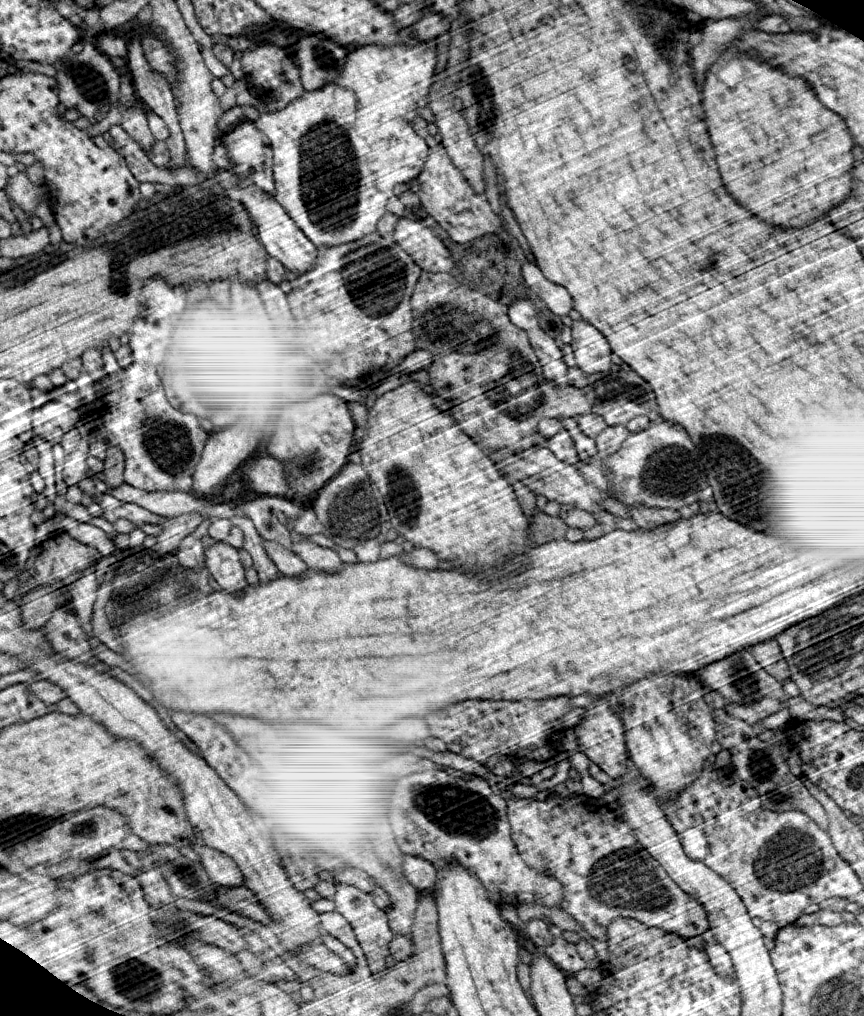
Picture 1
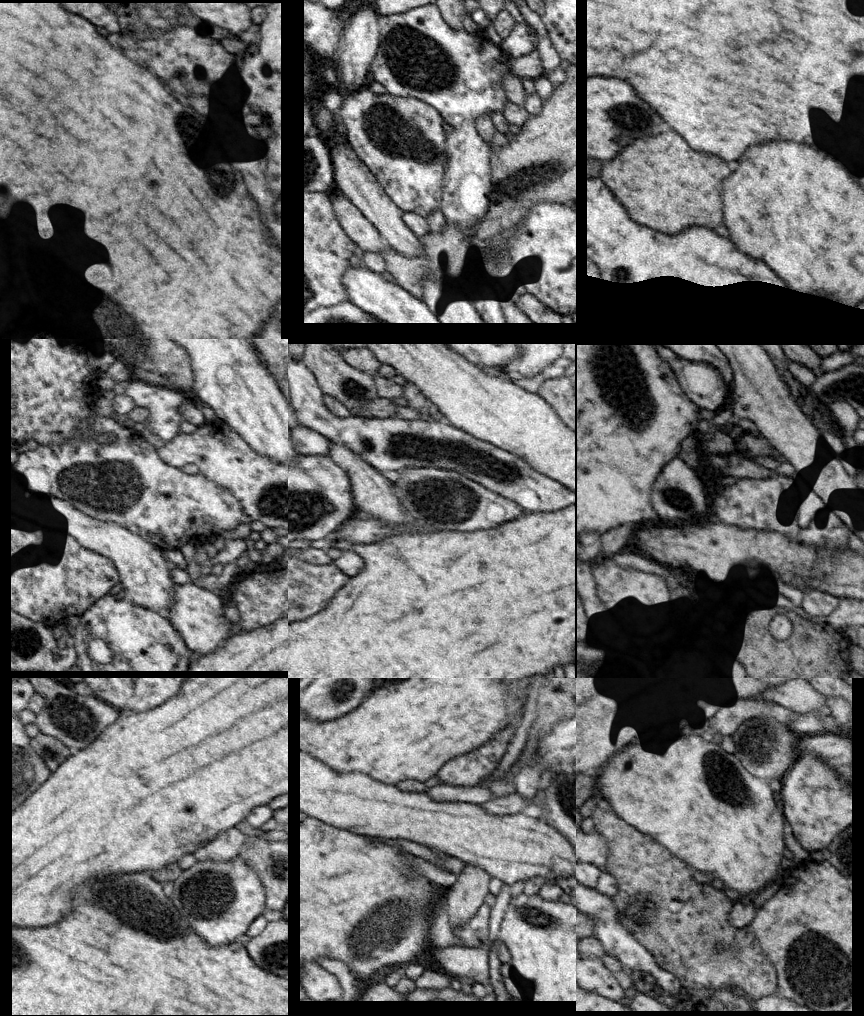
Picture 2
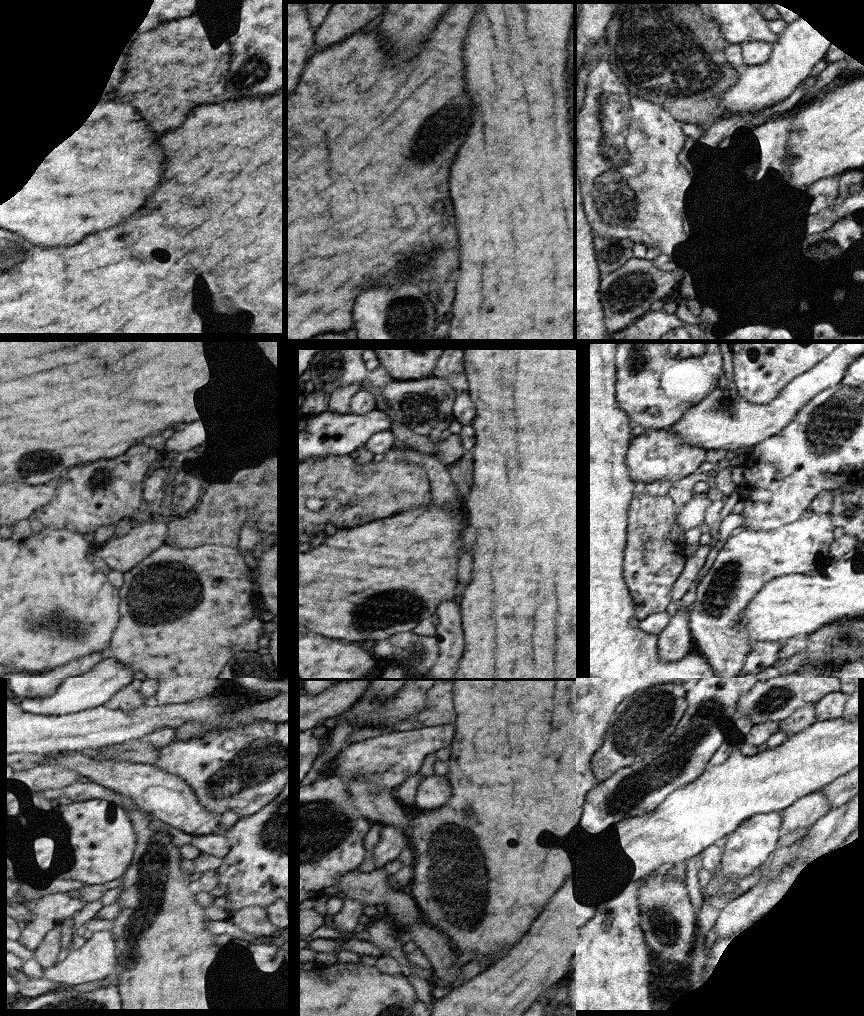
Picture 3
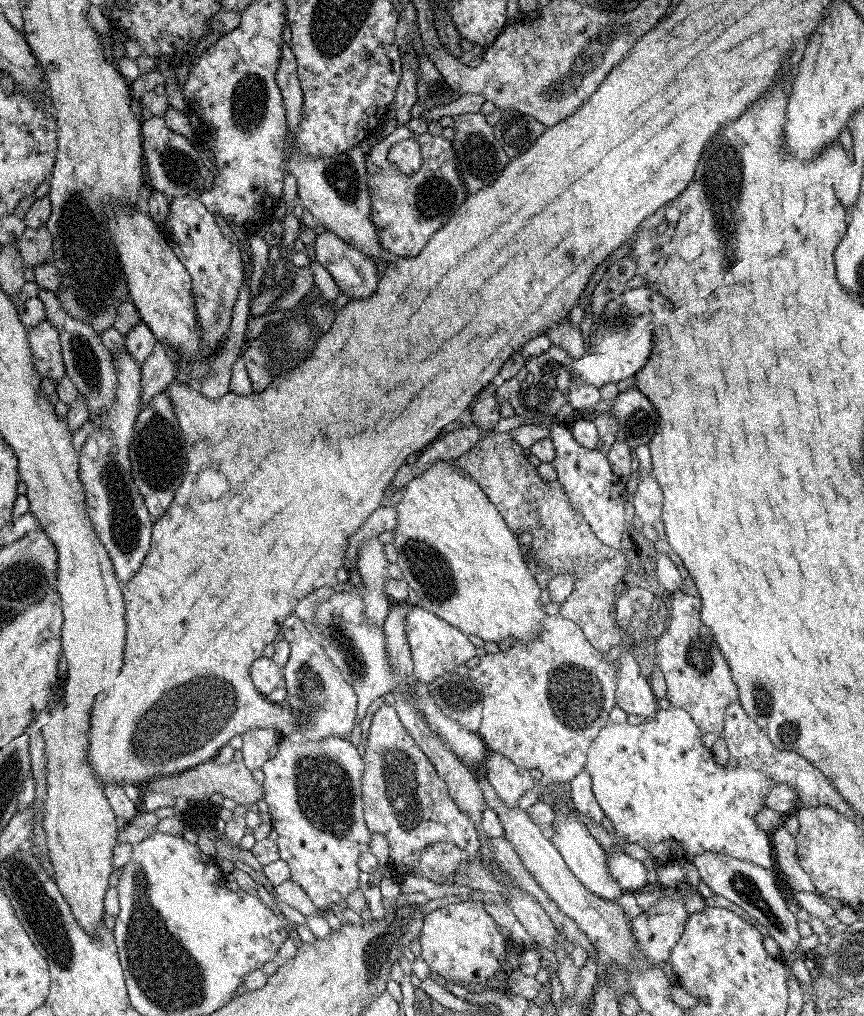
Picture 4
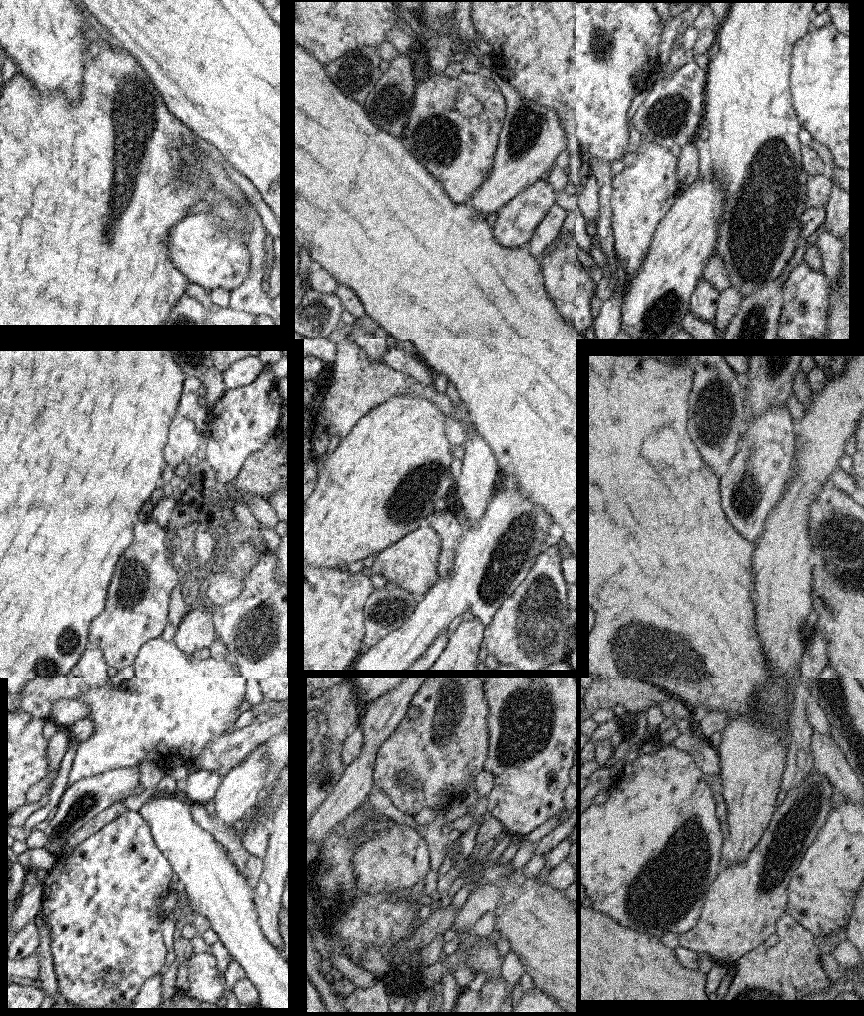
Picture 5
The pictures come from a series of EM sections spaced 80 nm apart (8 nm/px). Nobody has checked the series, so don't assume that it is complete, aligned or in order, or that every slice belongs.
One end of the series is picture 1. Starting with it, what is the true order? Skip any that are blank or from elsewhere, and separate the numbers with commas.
1, 2, 3, 4, 5

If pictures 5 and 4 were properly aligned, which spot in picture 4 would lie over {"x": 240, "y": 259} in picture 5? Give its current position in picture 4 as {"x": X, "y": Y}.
{"x": 614, "y": 334}

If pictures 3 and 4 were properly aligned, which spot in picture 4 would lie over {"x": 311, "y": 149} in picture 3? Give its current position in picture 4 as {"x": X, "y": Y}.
{"x": 779, "y": 276}

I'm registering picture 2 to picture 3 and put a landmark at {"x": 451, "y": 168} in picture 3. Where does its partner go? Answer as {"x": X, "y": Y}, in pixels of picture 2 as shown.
{"x": 49, "y": 932}

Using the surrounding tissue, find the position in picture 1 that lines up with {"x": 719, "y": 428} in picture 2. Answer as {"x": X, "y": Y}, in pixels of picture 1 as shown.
{"x": 251, "y": 103}

